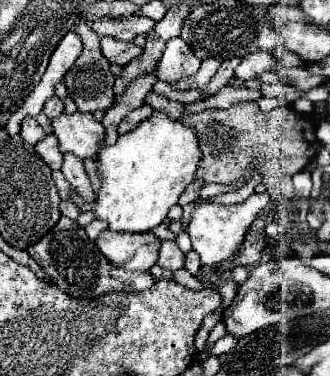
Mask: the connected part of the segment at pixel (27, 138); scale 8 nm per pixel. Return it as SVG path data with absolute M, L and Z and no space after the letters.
M24 118L20 136L22 136L22 140L24 140L26 144L32 144L32 146L46 138L46 134L44 134L44 130L40 128L40 124L36 122L36 118Z

